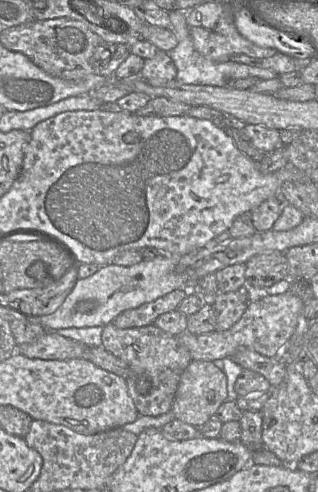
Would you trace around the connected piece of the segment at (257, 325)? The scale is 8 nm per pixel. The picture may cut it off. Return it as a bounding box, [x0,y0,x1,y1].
[178,293,302,361]

